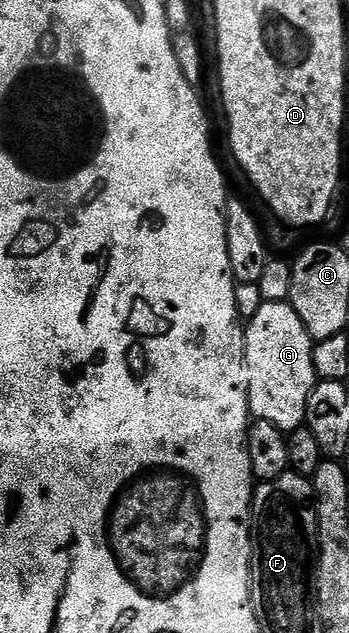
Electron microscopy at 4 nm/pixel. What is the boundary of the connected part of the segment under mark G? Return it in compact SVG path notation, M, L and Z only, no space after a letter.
M266 302L247 321L245 363L249 366L249 413L283 432L296 431L305 422L305 406L315 386L313 338L307 333L299 313L286 302Z

